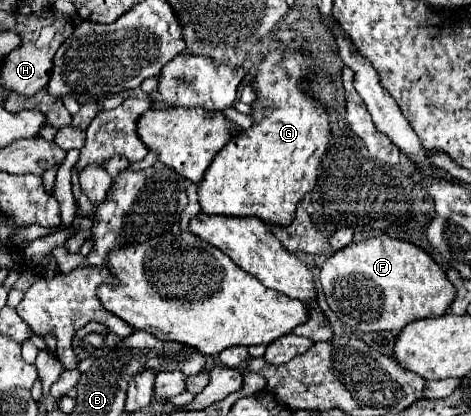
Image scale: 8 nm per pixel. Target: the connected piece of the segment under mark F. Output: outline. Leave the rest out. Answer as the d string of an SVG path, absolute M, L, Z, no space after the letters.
M387 235L351 243L345 249L335 251L321 267L321 287L325 289L325 299L331 311L355 331L401 331L415 319L445 315L455 299L453 283L447 281L441 265L425 249Z

